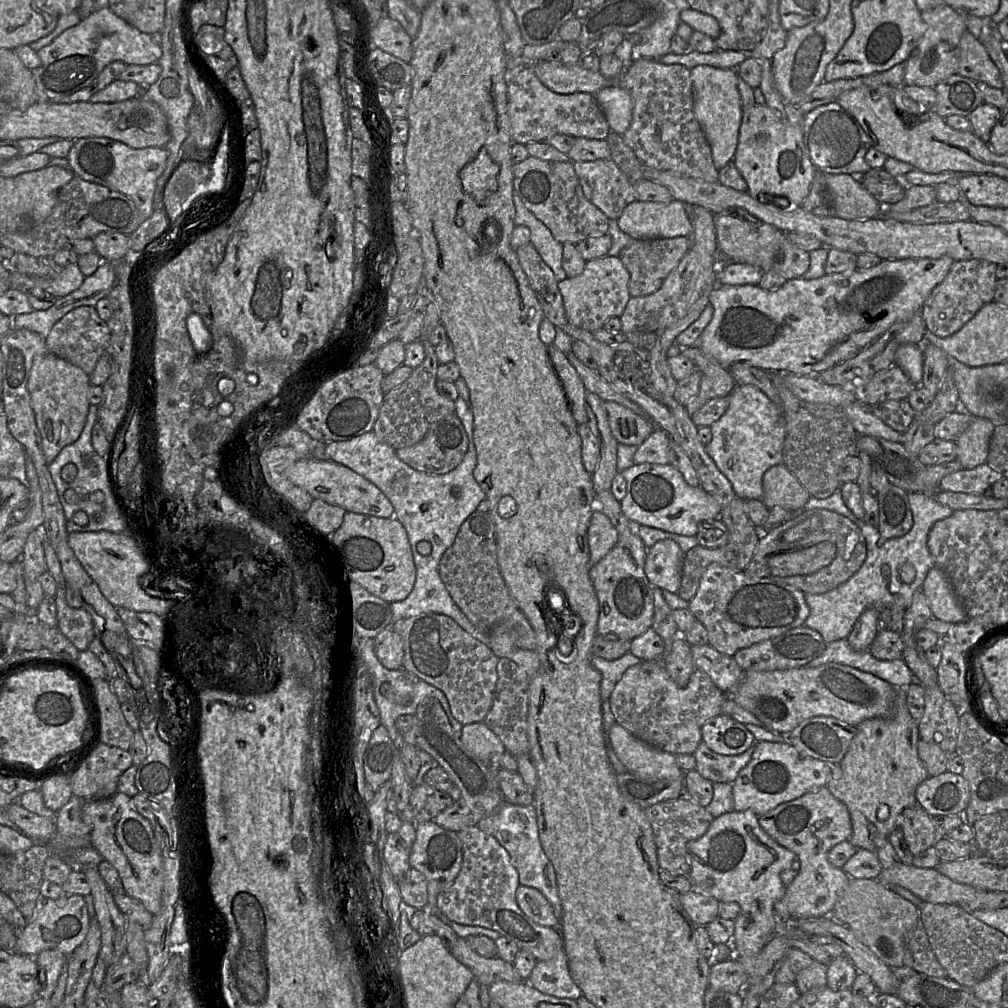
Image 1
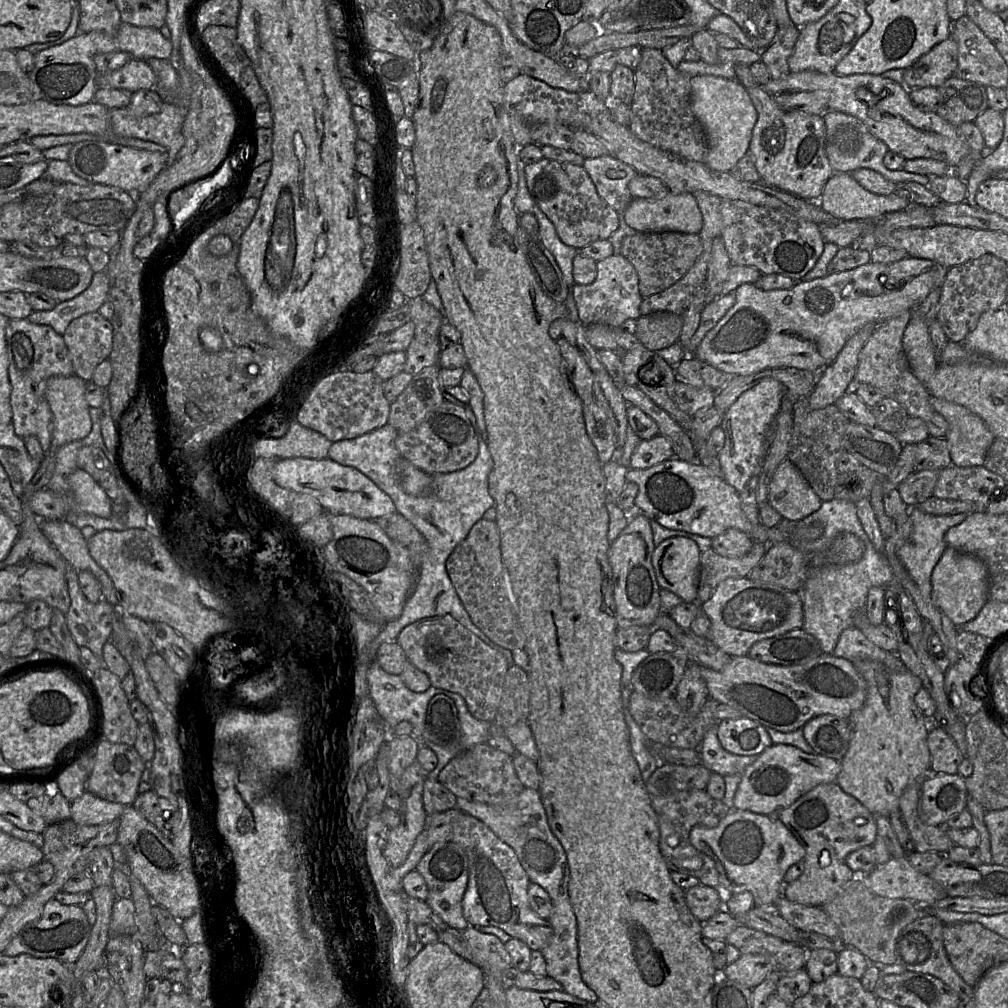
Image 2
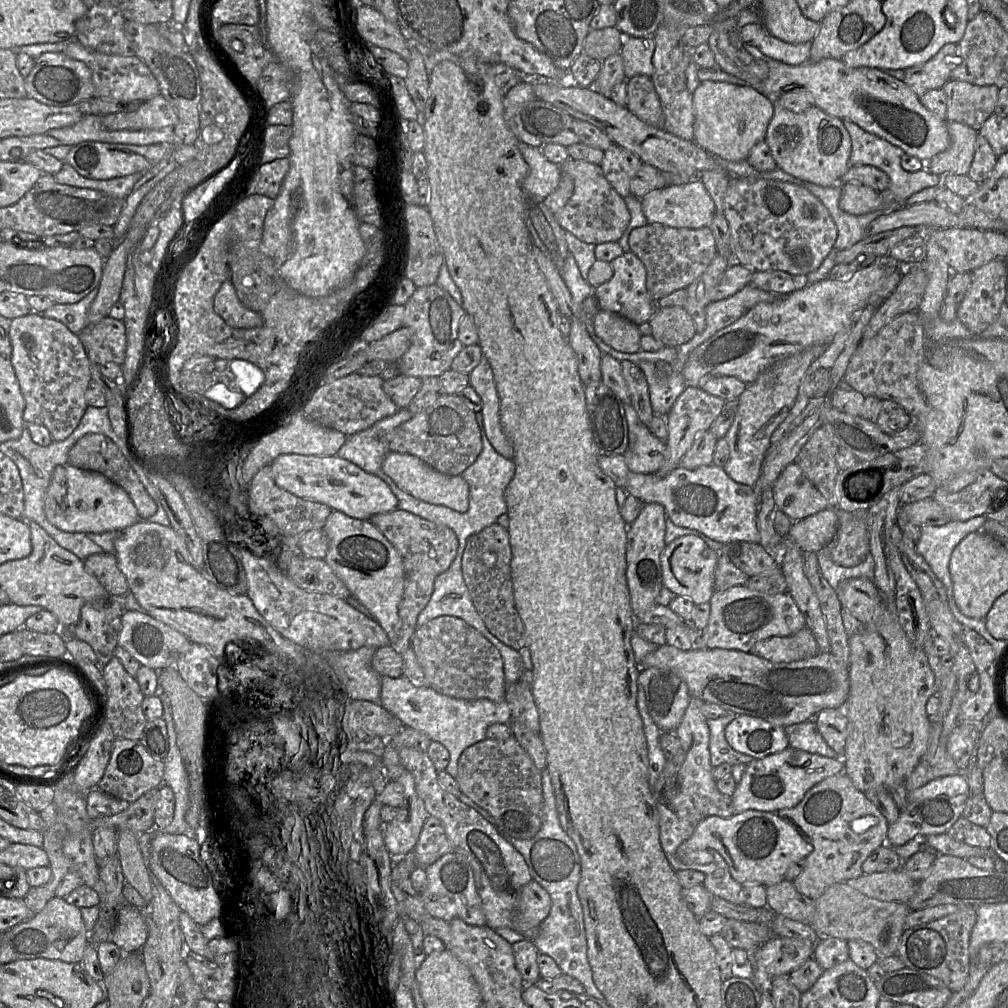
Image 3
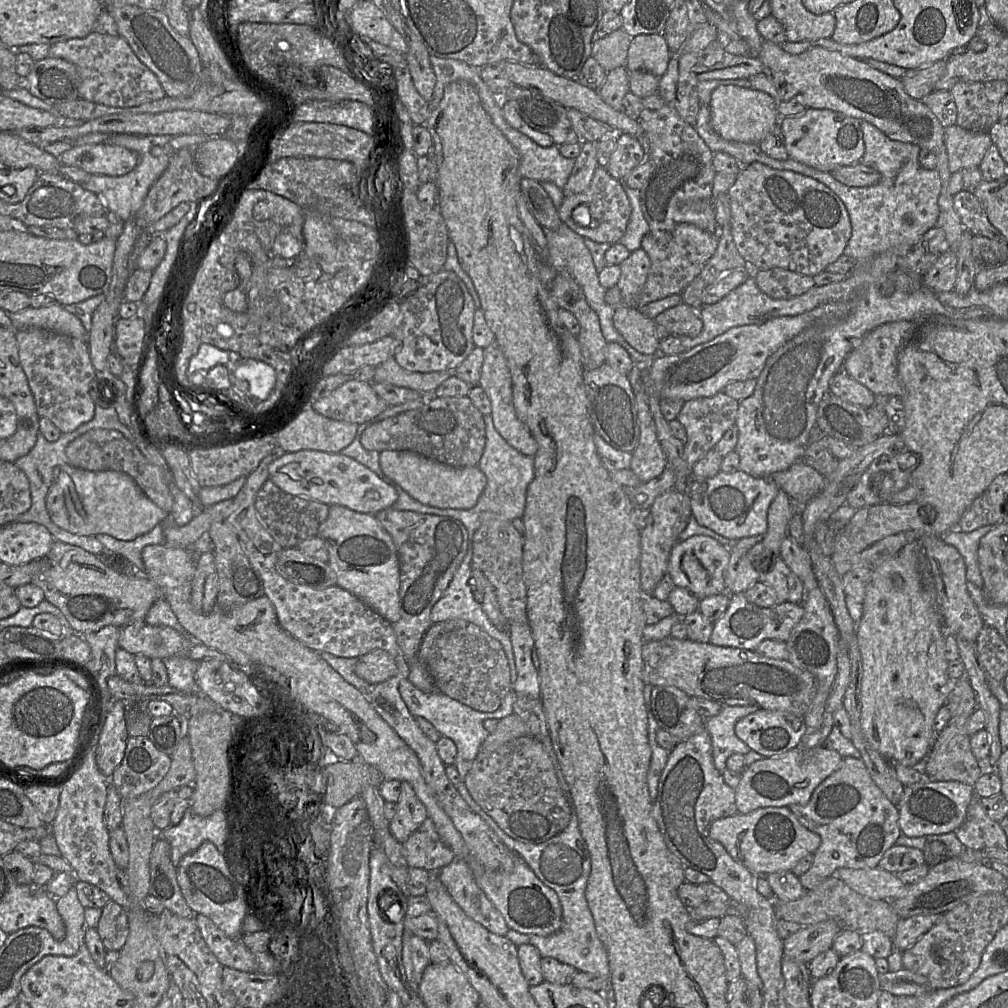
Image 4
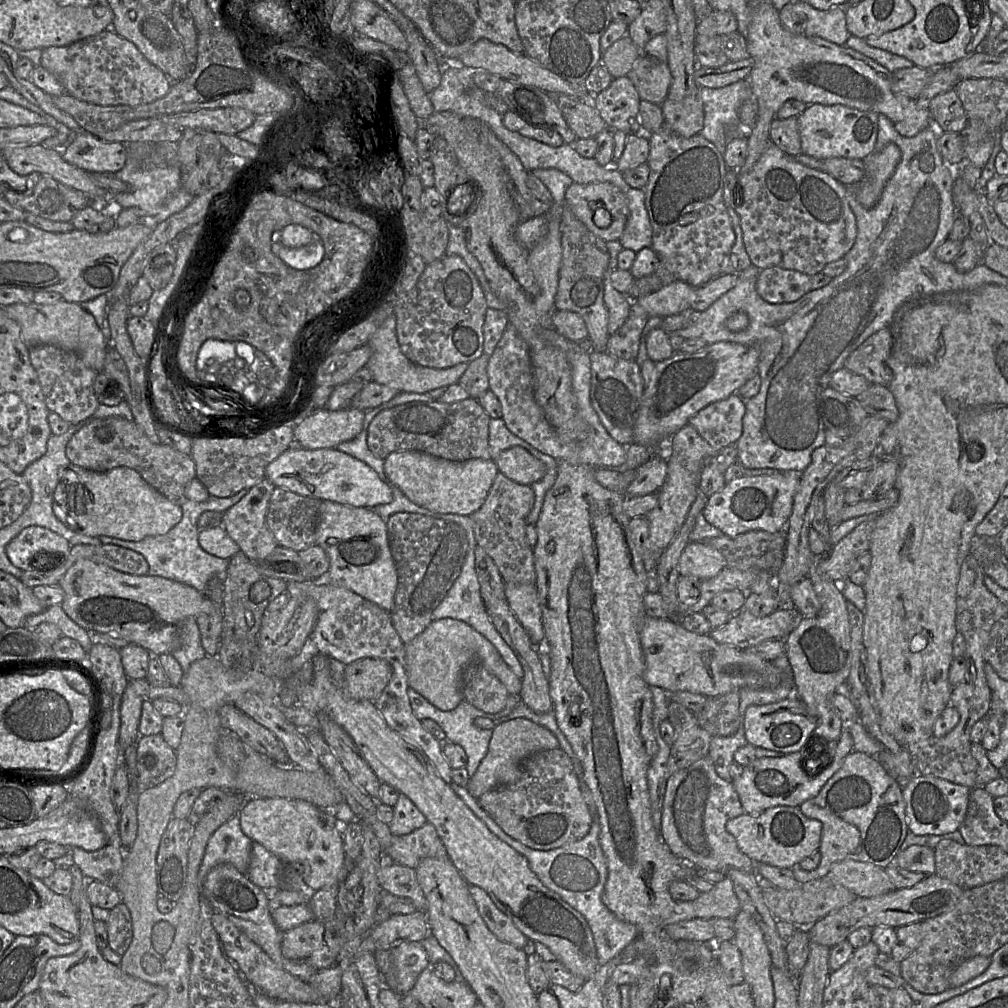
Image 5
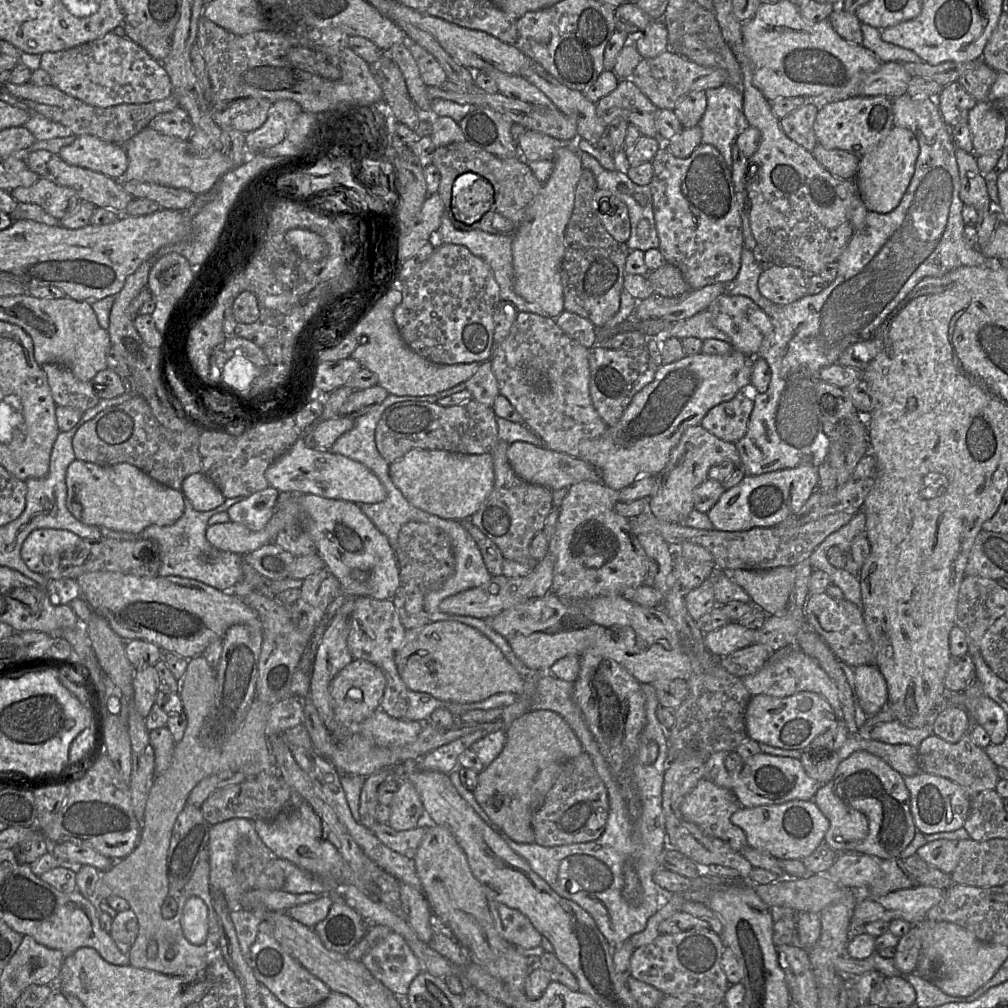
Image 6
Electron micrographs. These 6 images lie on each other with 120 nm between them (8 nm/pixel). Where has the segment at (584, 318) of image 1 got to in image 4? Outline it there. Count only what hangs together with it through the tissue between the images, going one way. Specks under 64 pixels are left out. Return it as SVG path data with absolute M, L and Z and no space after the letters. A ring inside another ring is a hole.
M643 249L631 252L630 256L619 264L621 275L616 286L622 297L622 304L636 307L639 294L647 280L651 261Z

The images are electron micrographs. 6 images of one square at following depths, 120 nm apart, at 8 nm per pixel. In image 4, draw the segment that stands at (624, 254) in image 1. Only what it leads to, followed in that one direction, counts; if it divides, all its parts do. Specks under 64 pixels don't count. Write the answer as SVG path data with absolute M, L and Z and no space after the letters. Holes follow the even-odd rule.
M688 223L678 224L671 241L666 245L658 243L650 232L647 233L642 238L641 249L648 254L651 267L647 280L639 294L636 307L642 309L651 302L670 295L681 294L714 255L718 243L719 237L717 235Z

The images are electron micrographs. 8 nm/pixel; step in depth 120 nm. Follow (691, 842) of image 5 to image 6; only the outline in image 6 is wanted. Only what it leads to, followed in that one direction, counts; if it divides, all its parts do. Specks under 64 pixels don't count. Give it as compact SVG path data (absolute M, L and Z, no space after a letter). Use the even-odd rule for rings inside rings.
M703 778L685 796L680 810L686 821L696 824L705 834L722 840L734 851L742 854L742 850L748 847L746 835L741 828L731 822L731 816L741 808L742 805L733 790L719 787Z

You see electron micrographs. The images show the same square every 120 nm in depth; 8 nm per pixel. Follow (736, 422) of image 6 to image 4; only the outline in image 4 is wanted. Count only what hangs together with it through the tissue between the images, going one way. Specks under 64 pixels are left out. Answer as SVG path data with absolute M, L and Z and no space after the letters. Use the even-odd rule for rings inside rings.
M719 392L711 397L702 397L685 401L677 420L685 427L687 440L684 443L685 460L690 468L715 448L725 432L735 425L739 401Z

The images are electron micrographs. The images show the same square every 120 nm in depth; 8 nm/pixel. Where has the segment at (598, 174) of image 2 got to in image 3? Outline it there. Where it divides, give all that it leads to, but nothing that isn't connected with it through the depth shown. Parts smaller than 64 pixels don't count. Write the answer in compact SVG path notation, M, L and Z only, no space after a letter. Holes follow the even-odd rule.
M613 144L605 151L600 167L611 186L619 195L626 198L631 194L631 180L642 165L643 163L637 155Z

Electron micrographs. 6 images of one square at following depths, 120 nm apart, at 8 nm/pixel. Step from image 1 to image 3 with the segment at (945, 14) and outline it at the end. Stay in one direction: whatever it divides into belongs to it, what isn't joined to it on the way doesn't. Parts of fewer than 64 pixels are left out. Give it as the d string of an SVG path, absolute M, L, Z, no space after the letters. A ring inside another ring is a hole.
M947 43L928 61L904 70L903 82L917 95L941 89L958 60L957 44Z

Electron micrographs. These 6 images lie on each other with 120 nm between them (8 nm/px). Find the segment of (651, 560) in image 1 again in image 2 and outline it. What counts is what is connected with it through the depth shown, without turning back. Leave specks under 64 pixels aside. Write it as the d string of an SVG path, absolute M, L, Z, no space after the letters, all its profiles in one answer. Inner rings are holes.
M674 536L656 545L652 565L658 584L681 597L684 602L697 602L701 549L683 536Z

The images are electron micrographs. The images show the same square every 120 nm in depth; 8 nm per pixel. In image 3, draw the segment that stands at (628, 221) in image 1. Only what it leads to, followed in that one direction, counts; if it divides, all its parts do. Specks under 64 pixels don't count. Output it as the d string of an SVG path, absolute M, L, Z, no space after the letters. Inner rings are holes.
M701 180L684 185L669 184L654 190L641 199L641 206L648 224L658 223L673 228L710 227L715 215L715 204Z

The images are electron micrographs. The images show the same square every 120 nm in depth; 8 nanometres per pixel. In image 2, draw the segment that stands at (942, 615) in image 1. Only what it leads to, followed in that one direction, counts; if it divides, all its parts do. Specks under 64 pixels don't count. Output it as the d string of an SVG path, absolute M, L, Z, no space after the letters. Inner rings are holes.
M947 547L931 575L931 596L935 605L956 625L973 620L989 600L989 573L979 558Z

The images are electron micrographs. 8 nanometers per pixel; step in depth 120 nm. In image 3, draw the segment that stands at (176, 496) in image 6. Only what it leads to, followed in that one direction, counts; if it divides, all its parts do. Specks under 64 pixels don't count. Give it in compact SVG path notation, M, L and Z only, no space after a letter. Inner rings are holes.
M69 464L58 465L54 469L45 494L44 511L52 525L66 532L122 531L142 520L124 489L98 472Z

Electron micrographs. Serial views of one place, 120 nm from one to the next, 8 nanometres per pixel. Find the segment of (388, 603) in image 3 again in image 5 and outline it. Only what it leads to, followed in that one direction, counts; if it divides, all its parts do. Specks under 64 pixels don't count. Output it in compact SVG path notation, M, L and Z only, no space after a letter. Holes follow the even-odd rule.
M322 500L315 543L329 556L327 581L347 588L391 612L397 588L397 570L385 521L374 509Z

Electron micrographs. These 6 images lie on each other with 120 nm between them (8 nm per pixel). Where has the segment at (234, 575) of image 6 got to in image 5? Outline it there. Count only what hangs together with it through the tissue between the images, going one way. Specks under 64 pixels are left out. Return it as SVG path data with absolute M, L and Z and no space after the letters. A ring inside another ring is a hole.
M247 489L229 496L219 498L210 496L204 502L195 502L188 498L181 505L182 518L167 533L156 536L149 536L140 541L127 541L109 536L100 536L102 544L114 544L140 553L148 562L149 576L158 576L173 581L181 582L194 587L200 592L204 592L209 581L214 577L222 577L227 570L229 559L223 559L205 552L198 542L200 528L198 526L199 517L206 511L224 513L230 507L239 502L247 493Z

